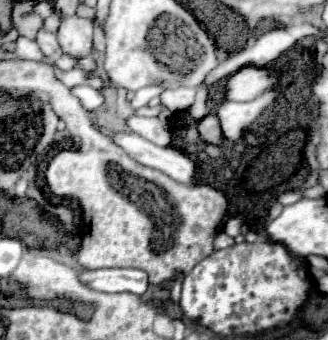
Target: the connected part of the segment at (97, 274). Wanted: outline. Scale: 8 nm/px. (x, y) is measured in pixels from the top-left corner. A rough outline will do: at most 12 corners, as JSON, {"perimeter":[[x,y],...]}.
{"perimeter":[[140,269],[84,271],[80,279],[98,291],[144,295]]}

